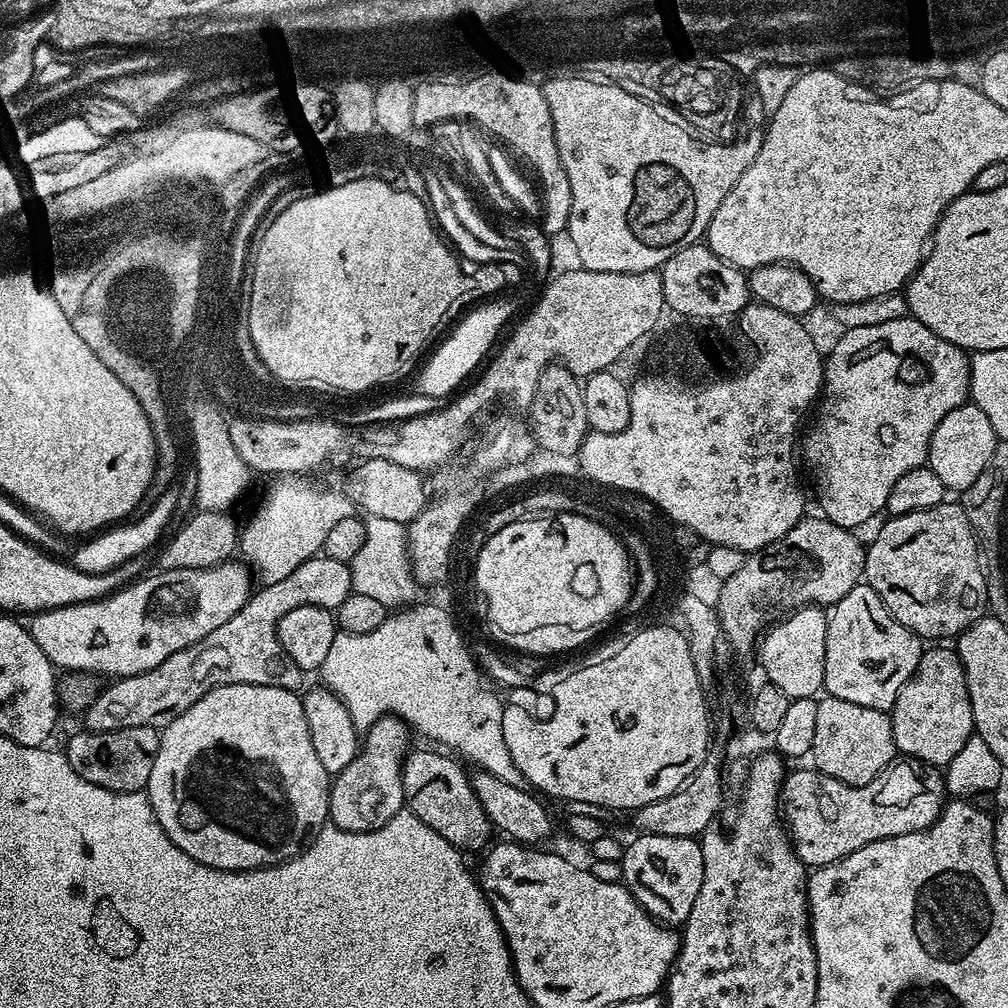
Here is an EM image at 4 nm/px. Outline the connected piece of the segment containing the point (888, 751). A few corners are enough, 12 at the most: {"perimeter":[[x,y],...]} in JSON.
{"perimeter":[[825,695],[811,763],[870,783],[898,756],[891,715]]}

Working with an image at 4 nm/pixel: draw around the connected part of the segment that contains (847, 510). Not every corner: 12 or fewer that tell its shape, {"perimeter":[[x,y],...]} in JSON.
{"perimeter":[[911,316],[827,349],[802,460],[849,530],[927,463],[971,359]]}

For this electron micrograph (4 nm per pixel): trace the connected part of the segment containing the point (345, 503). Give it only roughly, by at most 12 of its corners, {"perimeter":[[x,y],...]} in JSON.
{"perimeter":[[281,479],[239,533],[261,585],[282,582],[354,515],[343,491]]}

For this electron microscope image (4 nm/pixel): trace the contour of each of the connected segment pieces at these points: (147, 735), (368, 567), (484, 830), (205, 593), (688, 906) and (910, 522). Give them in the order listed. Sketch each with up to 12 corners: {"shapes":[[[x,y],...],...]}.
{"shapes":[[[79,730],[70,766],[111,792],[142,792],[160,732]],[[369,517],[353,591],[415,603],[405,525]],[[420,748],[400,773],[407,811],[465,853],[493,839],[455,755]],[[247,563],[165,568],[37,612],[53,666],[154,670],[242,610]],[[699,839],[627,841],[623,885],[682,926],[702,890]],[[959,503],[894,516],[863,579],[925,641],[986,616]]]}

